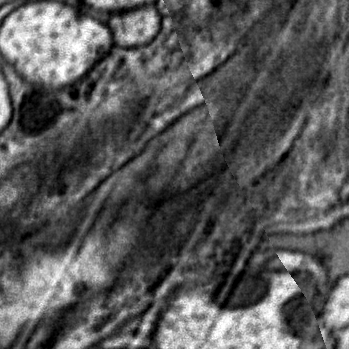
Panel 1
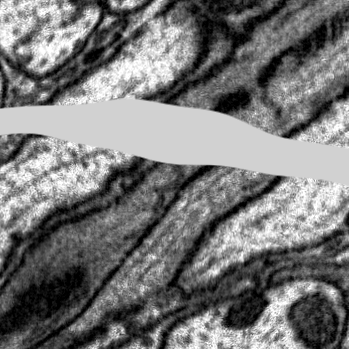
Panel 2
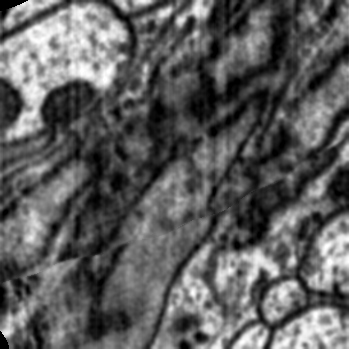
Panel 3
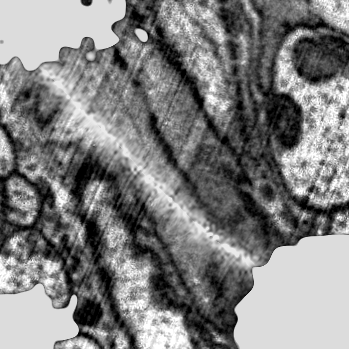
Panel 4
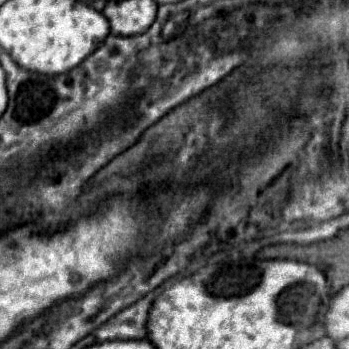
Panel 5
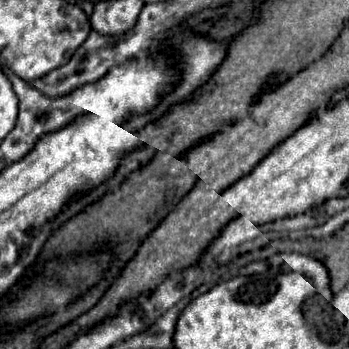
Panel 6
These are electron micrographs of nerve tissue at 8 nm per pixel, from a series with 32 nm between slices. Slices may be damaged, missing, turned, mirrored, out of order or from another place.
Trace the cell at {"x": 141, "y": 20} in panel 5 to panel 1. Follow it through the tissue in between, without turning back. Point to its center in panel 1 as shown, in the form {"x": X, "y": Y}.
{"x": 138, "y": 27}

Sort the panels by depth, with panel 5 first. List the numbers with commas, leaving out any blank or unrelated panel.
5, 1, 3, 4, 6, 2

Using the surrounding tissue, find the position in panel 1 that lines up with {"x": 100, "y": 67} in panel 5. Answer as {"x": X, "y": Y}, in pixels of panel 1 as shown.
{"x": 105, "y": 77}

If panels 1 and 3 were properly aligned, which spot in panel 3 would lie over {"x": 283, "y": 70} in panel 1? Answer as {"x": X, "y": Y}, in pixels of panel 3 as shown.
{"x": 112, "y": 296}

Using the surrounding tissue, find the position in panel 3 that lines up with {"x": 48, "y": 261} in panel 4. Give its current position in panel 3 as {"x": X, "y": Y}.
{"x": 321, "y": 245}

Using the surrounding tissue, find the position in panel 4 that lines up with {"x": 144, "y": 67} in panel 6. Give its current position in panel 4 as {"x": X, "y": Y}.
{"x": 79, "y": 181}

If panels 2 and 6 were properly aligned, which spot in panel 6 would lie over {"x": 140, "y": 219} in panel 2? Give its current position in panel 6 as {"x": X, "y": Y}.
{"x": 154, "y": 204}

